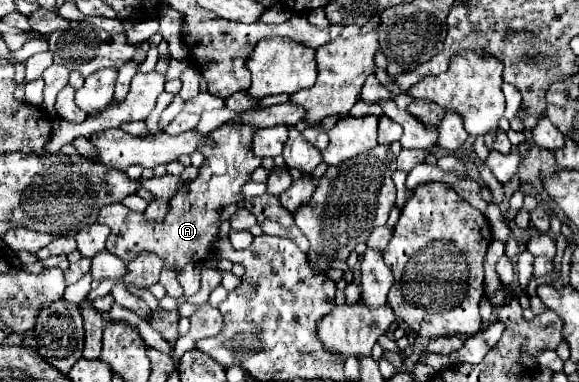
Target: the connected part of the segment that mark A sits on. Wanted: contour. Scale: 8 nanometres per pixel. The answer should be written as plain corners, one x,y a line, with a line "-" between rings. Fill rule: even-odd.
224,123
210,133
216,141
216,147
210,151
202,149
204,165
196,181
184,183
184,187
170,199
170,211
162,223
148,225
142,213
136,213
122,203
104,205
98,223
112,229
106,249
120,257
124,263
130,263
140,251
152,251
164,259
168,269
182,269
186,263
204,261
214,253
214,243
218,237
218,209
242,201
240,189
250,181
254,169
260,167
260,157
252,155
252,135
258,131
254,125
242,123

